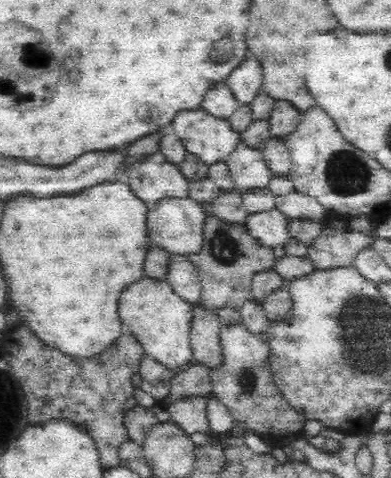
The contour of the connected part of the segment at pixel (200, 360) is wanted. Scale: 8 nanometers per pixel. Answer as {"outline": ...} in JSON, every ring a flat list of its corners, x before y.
{"outline":[[201,306,193,308,189,339,191,363,203,365,207,372,222,366,222,351,219,345,219,323,216,314,205,312]]}

